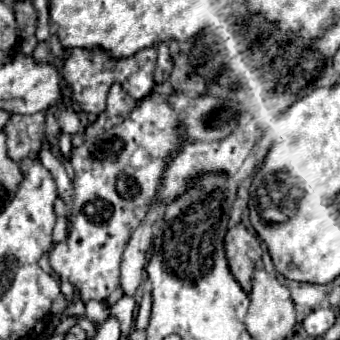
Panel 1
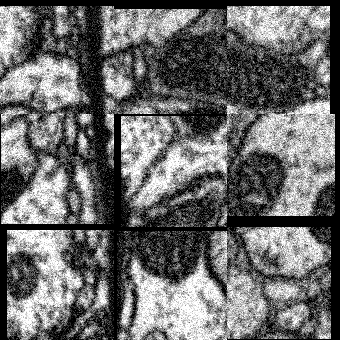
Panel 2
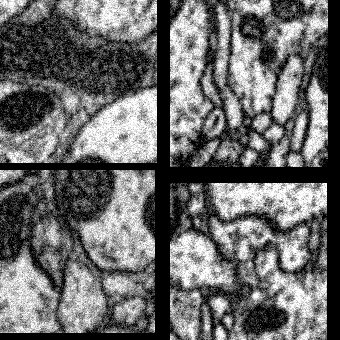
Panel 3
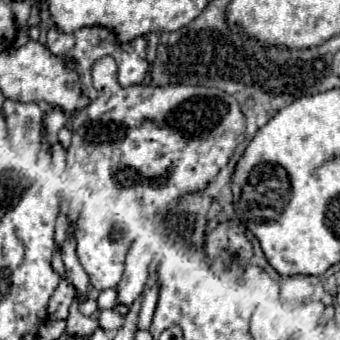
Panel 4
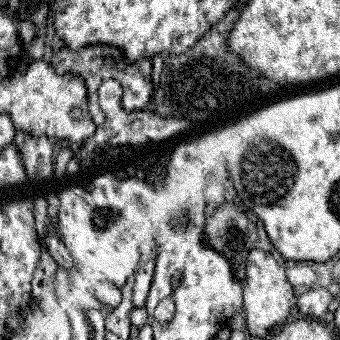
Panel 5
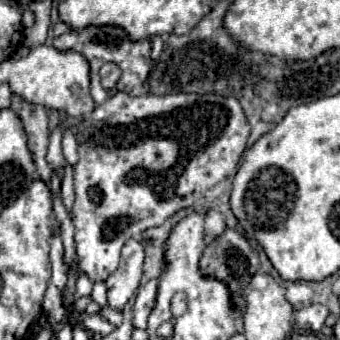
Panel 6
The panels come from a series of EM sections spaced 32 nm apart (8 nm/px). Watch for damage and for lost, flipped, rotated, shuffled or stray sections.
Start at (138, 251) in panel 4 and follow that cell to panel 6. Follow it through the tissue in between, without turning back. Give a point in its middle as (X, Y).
(122, 286)

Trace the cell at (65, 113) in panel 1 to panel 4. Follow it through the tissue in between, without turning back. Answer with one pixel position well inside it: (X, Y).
(56, 120)

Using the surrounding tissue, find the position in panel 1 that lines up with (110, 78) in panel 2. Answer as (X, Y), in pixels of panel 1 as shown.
(133, 77)

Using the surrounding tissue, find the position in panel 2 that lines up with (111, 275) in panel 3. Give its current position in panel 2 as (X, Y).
(273, 282)

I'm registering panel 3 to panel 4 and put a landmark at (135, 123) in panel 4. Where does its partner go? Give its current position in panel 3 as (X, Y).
(296, 309)

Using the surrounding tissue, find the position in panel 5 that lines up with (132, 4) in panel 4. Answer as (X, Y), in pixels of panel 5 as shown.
(136, 25)

